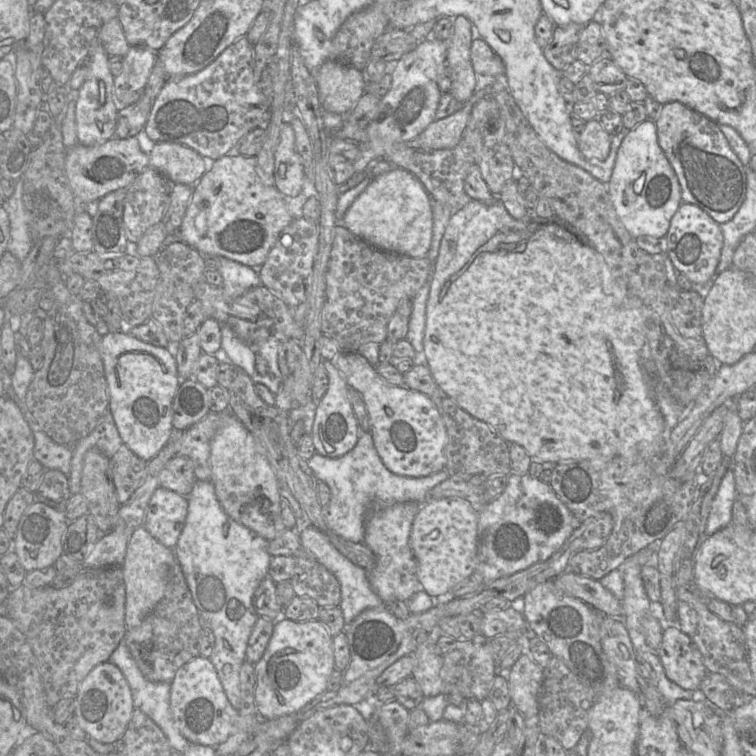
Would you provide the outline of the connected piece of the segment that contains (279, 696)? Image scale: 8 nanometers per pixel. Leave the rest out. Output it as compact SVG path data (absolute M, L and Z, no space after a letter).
M281 616L274 623L262 658L254 664L258 715L270 720L299 713L315 697L327 691L334 669L333 636L325 624L320 619L294 621Z

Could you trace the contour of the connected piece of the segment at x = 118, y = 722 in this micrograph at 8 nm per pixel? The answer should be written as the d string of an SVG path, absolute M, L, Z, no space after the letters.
M106 661L96 665L80 683L74 715L89 737L102 743L116 743L124 734L135 709L130 687L120 669Z

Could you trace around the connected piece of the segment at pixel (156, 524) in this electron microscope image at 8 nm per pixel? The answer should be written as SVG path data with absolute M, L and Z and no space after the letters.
M159 486L149 500L143 526L161 544L174 549L187 511L187 496Z

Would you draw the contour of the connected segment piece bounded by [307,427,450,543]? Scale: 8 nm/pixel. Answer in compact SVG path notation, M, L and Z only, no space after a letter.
M360 427L357 444L347 454L331 458L316 452L307 462L316 478L325 482L331 491L330 501L322 509L328 528L355 543L363 543L366 520L371 512L400 502L424 503L429 498L431 489L450 477L445 469L423 477L408 477L393 473L384 465L379 456L371 432L362 431Z

